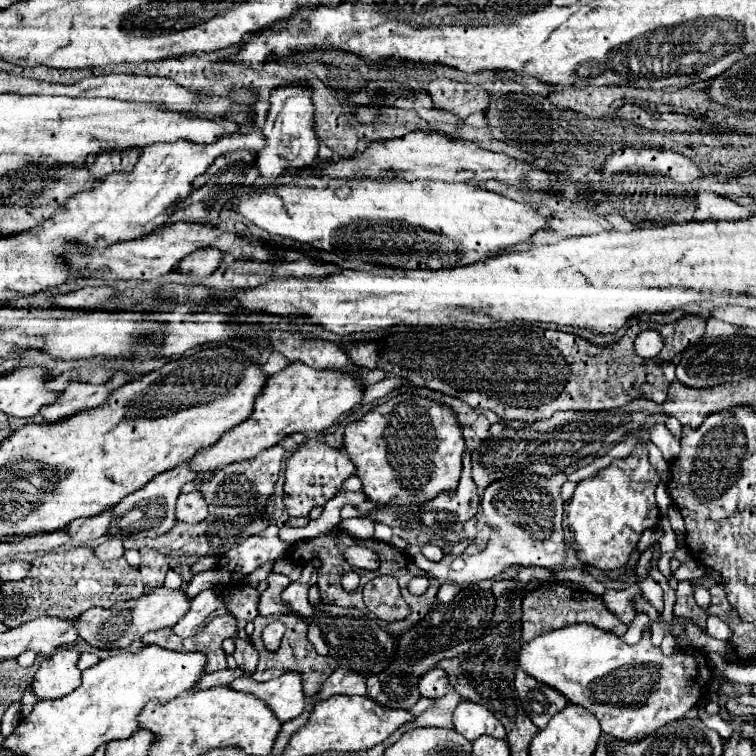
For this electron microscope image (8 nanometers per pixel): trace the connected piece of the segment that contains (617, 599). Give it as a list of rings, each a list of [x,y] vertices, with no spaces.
[[[634,583],[634,585],[630,585],[628,589],[624,589],[620,593],[614,593],[614,591],[608,589],[602,595],[602,599],[608,605],[608,609],[612,609],[612,613],[616,613],[616,617],[620,617],[620,621],[624,621],[624,625],[630,625],[634,621],[634,615],[636,615],[636,611],[632,609],[630,599],[638,593],[640,593],[640,585]]]

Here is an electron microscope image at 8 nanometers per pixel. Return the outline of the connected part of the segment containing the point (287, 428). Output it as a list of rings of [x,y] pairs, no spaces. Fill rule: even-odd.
[[[292,363],[284,371],[270,377],[254,401],[252,415],[240,425],[226,431],[218,443],[208,449],[196,451],[190,459],[190,469],[194,473],[210,473],[218,471],[224,465],[236,461],[248,461],[256,457],[260,451],[278,445],[284,437],[292,433],[308,433],[308,431],[326,431],[334,425],[334,421],[360,403],[364,389],[360,389],[360,379],[340,373],[340,371],[314,371],[304,363]]]

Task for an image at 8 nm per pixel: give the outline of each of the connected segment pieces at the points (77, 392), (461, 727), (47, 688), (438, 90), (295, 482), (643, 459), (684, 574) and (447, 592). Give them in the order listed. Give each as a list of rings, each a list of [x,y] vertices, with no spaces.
[[[70,381],[68,387],[60,393],[60,397],[52,405],[48,405],[46,409],[40,409],[40,415],[44,417],[46,423],[58,423],[62,419],[68,419],[70,415],[76,415],[86,409],[94,409],[106,403],[108,395],[110,395],[110,389],[106,385]]]
[[[462,701],[454,711],[454,729],[464,735],[468,741],[474,741],[482,735],[504,739],[506,731],[502,723],[482,705]]]
[[[68,647],[46,657],[30,685],[34,695],[40,701],[44,701],[44,699],[60,699],[72,693],[80,685],[82,675],[80,669],[76,667],[76,661],[78,651],[72,651]]]
[[[436,79],[428,85],[428,95],[434,109],[448,111],[460,119],[472,113],[488,111],[490,97],[474,83],[456,83],[448,79]]]
[[[316,439],[300,445],[296,453],[286,463],[286,481],[284,481],[284,507],[290,517],[306,517],[314,505],[324,505],[340,489],[344,479],[354,475],[354,465],[346,457],[344,449],[332,449]]]
[[[636,445],[624,461],[614,461],[606,469],[600,469],[594,477],[580,481],[566,509],[576,557],[596,569],[624,567],[642,533],[646,529],[656,529],[660,523],[660,511],[654,499],[658,481],[660,477],[650,465],[644,445]]]
[[[692,560],[681,564],[681,566],[672,574],[679,582],[685,580],[695,582],[706,573],[706,570],[707,568],[705,566],[696,560]]]
[[[446,583],[440,586],[437,593],[437,604],[449,603],[460,592],[460,587]]]

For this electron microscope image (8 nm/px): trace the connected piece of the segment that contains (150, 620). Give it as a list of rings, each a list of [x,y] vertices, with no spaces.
[[[156,587],[152,593],[142,595],[132,601],[120,601],[112,609],[88,609],[84,611],[76,621],[76,631],[78,637],[82,637],[88,645],[98,647],[98,649],[126,649],[134,641],[142,639],[142,635],[150,631],[158,631],[164,627],[174,627],[178,619],[182,619],[188,613],[190,599],[184,595],[180,589],[166,589],[166,587]]]

